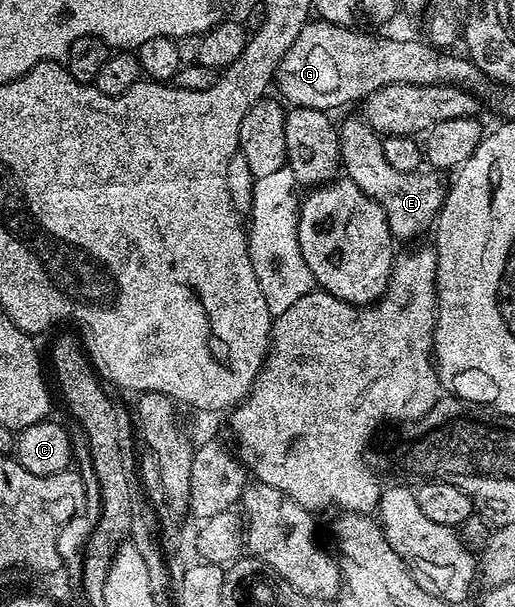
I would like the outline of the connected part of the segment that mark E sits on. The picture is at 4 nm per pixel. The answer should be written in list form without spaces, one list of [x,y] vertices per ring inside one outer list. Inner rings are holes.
[[[362,117],[347,119],[344,123],[340,122],[338,128],[339,157],[346,178],[350,179],[353,185],[357,185],[357,189],[364,191],[373,201],[377,201],[377,205],[381,205],[391,234],[395,236],[396,240],[415,239],[418,235],[425,234],[426,231],[428,234],[432,230],[435,220],[439,218],[440,209],[443,208],[445,183],[438,179],[437,176],[439,175],[435,173],[429,173],[433,175],[423,175],[424,173],[419,171],[401,173],[401,169],[393,169],[393,165],[389,165],[389,161],[385,161],[383,139],[369,126],[367,120]]]

